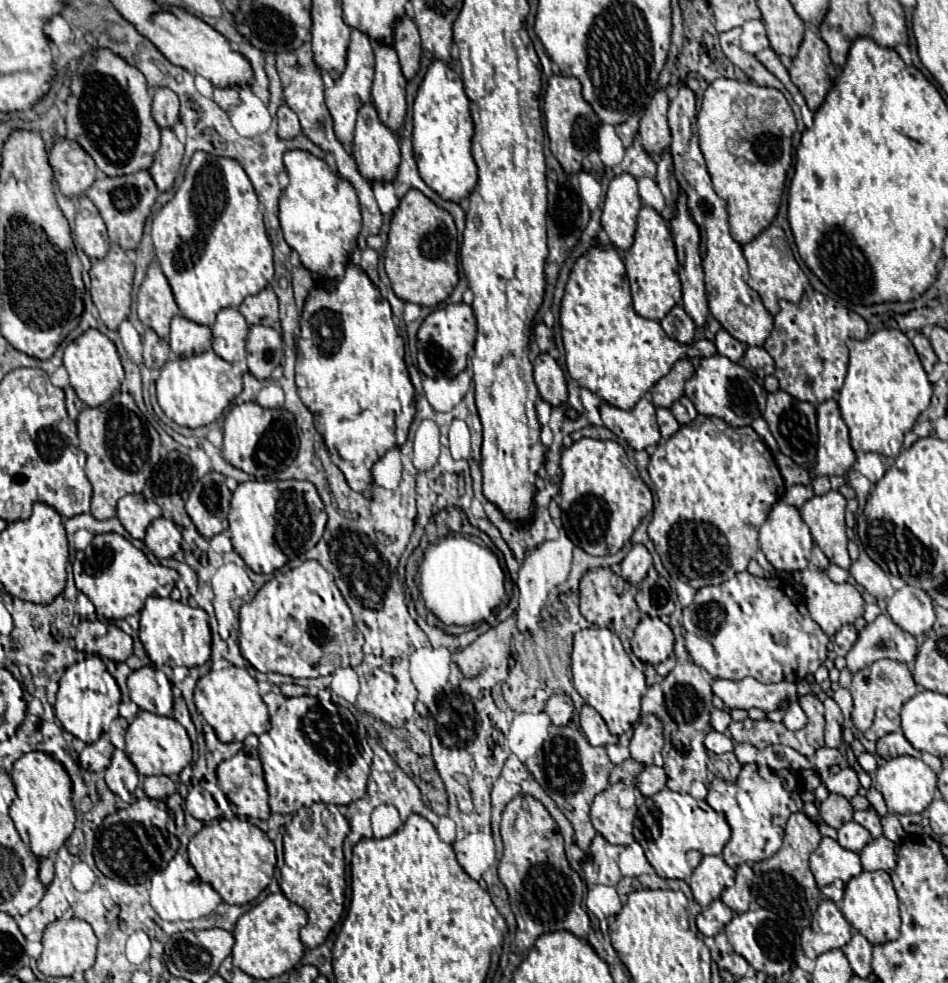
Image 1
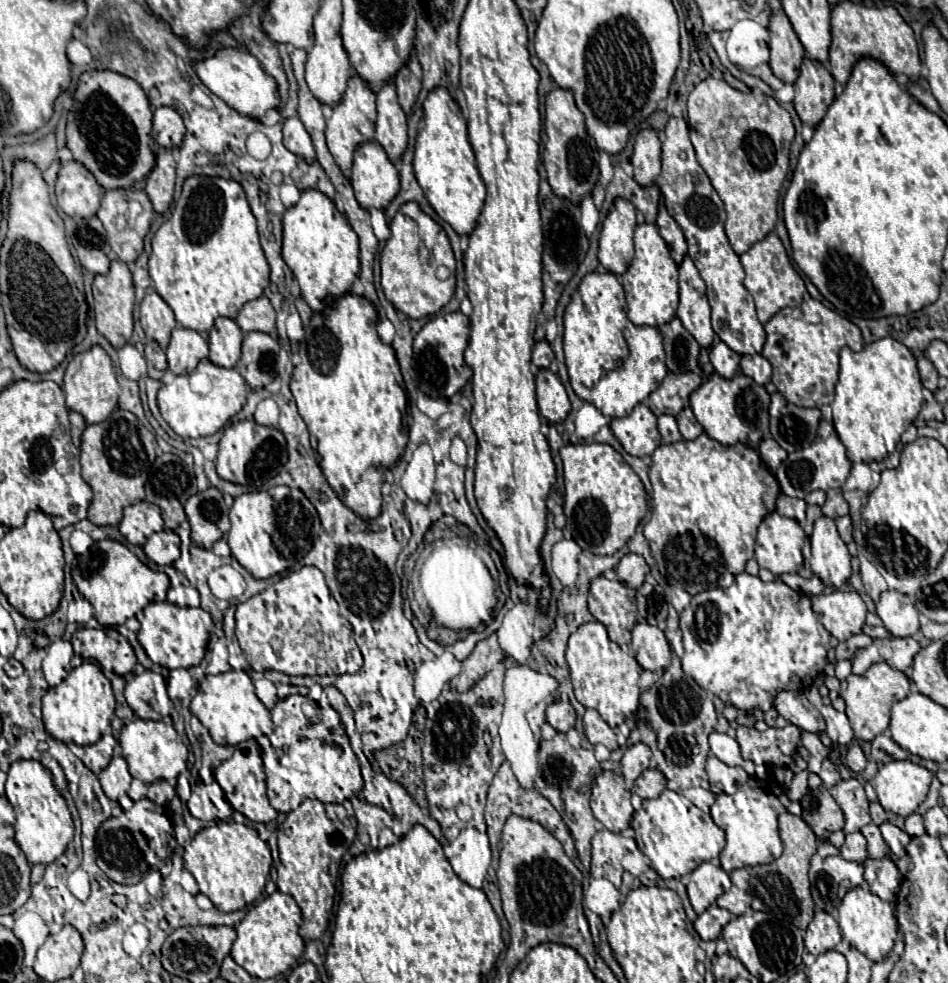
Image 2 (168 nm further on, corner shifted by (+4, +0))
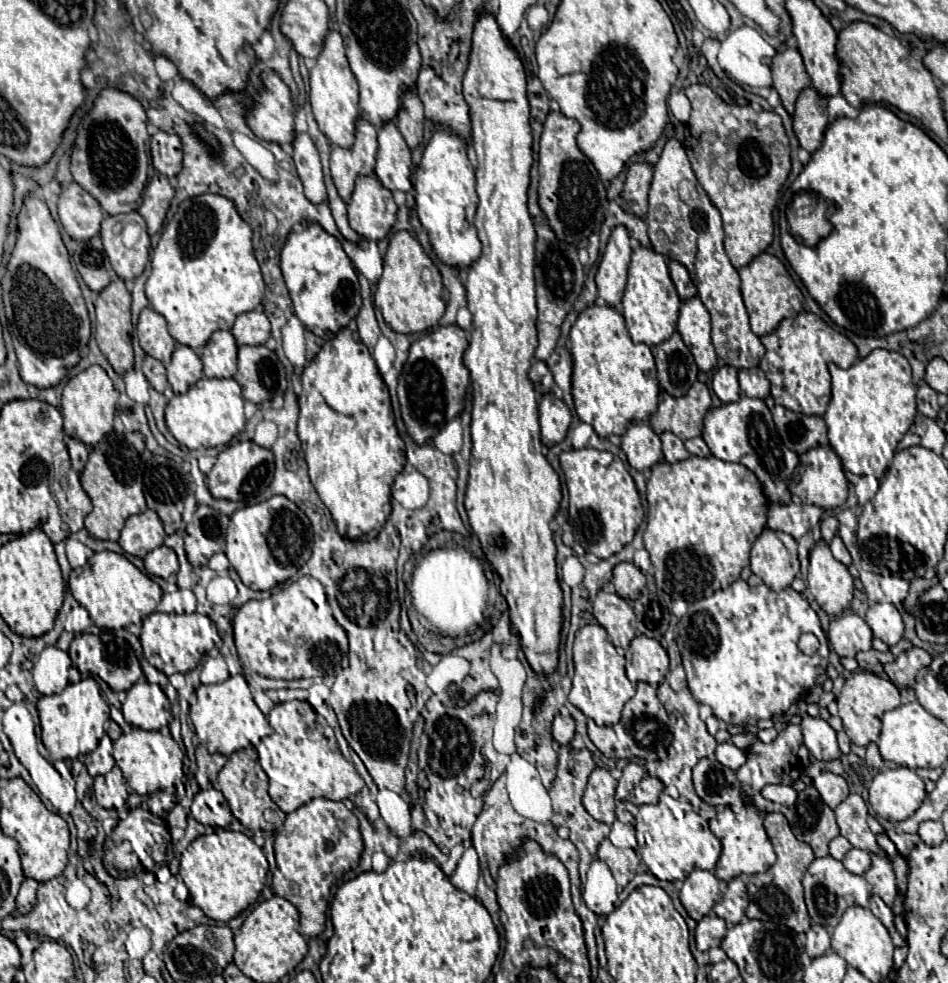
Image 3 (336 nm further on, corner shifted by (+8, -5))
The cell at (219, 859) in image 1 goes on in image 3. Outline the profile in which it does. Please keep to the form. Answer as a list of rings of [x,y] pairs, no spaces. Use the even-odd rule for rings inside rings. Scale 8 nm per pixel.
[[[220,828],[220,836],[216,832],[206,834],[206,836],[198,836],[184,850],[184,854],[180,858],[180,876],[190,892],[192,904],[198,906],[208,918],[212,918],[216,922],[228,922],[228,920],[236,918],[238,914],[242,914],[250,904],[254,904],[266,884],[267,874],[268,860],[264,856],[262,848],[258,848],[246,834],[224,830],[224,828]]]

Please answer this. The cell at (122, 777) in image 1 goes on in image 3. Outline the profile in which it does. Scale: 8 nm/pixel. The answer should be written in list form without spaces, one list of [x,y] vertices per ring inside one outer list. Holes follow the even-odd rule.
[[[114,766],[108,774],[94,778],[94,794],[102,808],[120,808],[124,804],[128,798],[128,786],[118,766]]]

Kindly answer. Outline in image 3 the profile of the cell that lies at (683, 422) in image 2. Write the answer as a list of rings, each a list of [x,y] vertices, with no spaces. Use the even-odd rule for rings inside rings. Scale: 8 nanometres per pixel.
[[[692,438],[692,440],[686,440],[686,448],[692,456],[702,456],[702,458],[708,458],[710,456],[710,450],[706,446],[706,442],[702,438]]]

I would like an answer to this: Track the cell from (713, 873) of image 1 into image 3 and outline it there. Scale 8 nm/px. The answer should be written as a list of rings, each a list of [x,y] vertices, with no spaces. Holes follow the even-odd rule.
[[[692,870],[688,874],[680,890],[680,902],[690,918],[698,922],[712,910],[712,906],[720,900],[718,884],[720,880],[712,872]]]

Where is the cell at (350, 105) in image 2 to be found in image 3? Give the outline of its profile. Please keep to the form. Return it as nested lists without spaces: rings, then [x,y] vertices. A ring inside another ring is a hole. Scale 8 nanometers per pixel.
[[[358,120],[356,126],[356,142],[350,150],[332,148],[330,156],[330,170],[332,170],[332,180],[338,188],[340,198],[348,204],[354,192],[354,182],[362,174],[374,174],[374,164],[376,164],[376,154],[378,154],[378,142],[376,142],[378,130],[376,126],[368,124],[366,120]]]

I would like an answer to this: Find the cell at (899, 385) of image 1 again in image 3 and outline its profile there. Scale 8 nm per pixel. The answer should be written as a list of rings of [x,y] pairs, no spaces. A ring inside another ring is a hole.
[[[874,350],[848,370],[834,364],[828,368],[832,374],[832,398],[824,420],[830,446],[844,470],[856,476],[872,474],[880,480],[888,470],[898,442],[914,424],[916,386],[912,382],[910,364],[898,352]]]

